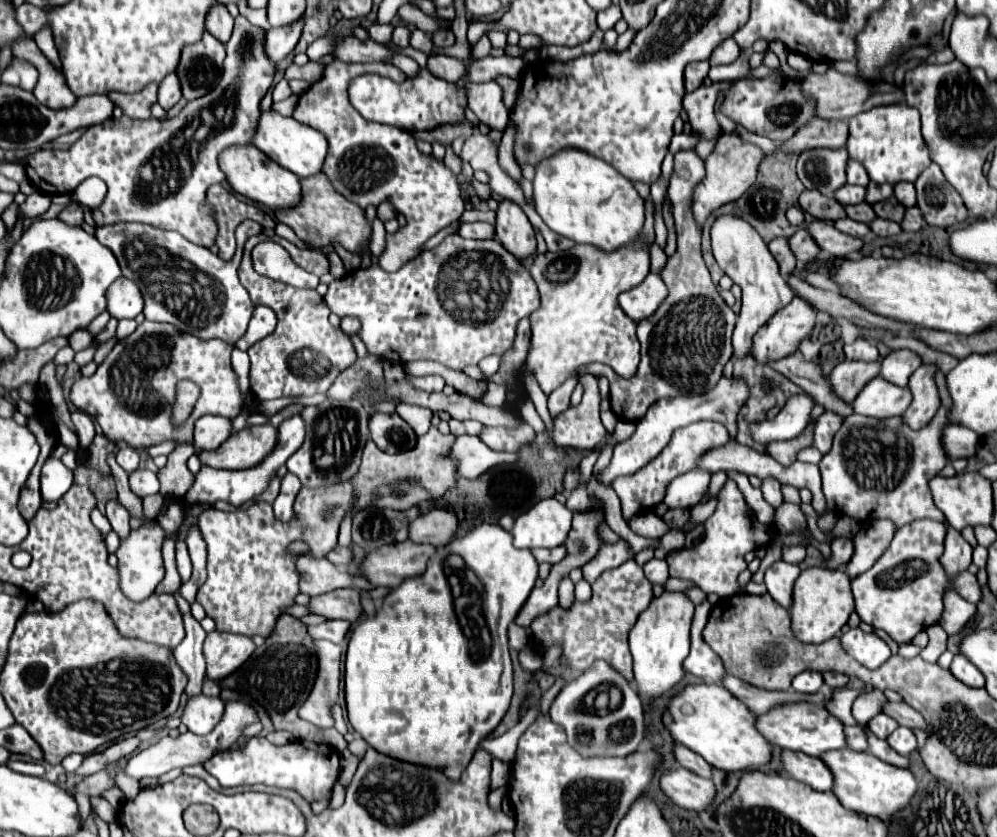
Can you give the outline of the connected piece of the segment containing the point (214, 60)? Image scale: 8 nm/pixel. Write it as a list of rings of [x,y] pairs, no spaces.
[[[211,33],[195,45],[187,45],[177,67],[183,97],[187,101],[207,95],[221,79],[225,59],[225,45],[217,41]]]

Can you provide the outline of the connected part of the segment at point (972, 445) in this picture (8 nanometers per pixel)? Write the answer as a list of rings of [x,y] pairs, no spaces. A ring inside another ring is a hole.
[[[949,423],[943,435],[943,443],[947,447],[951,461],[961,457],[973,457],[979,445],[979,439],[981,437],[975,435],[975,431],[965,431],[965,427],[957,427],[957,423]]]

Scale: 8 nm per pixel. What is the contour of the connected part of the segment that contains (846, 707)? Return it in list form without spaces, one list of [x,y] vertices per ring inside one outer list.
[[[864,687],[860,690],[837,689],[831,693],[831,703],[827,703],[825,709],[831,715],[835,715],[835,719],[839,719],[843,725],[859,725],[855,717],[851,715],[851,707],[859,693],[869,693],[869,691],[872,691],[871,687]]]

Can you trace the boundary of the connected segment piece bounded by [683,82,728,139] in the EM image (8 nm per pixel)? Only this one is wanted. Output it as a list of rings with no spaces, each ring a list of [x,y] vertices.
[[[726,82],[711,84],[709,87],[701,85],[693,93],[687,93],[685,99],[683,99],[683,109],[687,109],[691,127],[703,139],[715,137],[721,129],[719,121],[715,119],[715,103],[717,103],[720,87],[728,88]]]

